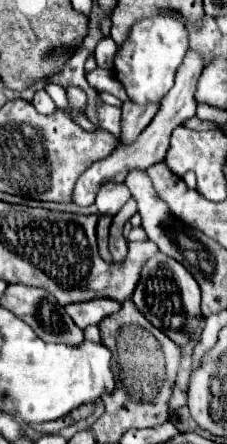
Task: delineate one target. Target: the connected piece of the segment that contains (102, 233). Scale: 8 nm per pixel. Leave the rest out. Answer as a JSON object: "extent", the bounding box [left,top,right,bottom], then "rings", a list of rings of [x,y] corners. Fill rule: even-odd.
{"extent":[96,217,112,263],"rings":[[[100,217],[98,219],[98,227],[96,227],[96,237],[98,237],[98,249],[100,249],[100,255],[104,261],[112,263],[112,257],[108,253],[108,229],[110,229],[110,223],[112,219],[108,217]]]}

